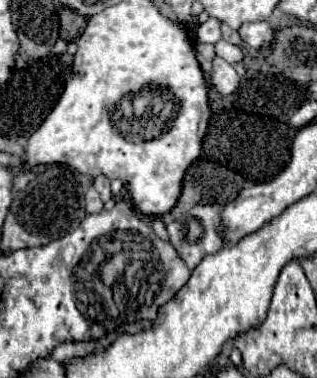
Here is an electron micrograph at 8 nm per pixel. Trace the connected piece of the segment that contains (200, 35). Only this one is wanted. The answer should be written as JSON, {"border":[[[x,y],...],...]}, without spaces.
{"border":[[[209,17],[205,23],[201,23],[197,27],[197,41],[199,43],[211,43],[215,45],[221,39],[221,29],[219,29],[219,21]]]}

